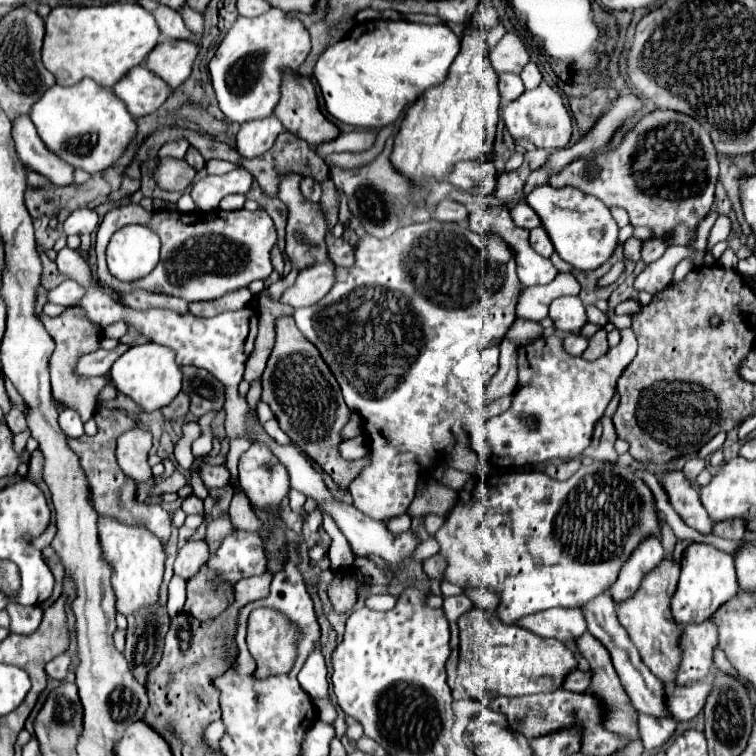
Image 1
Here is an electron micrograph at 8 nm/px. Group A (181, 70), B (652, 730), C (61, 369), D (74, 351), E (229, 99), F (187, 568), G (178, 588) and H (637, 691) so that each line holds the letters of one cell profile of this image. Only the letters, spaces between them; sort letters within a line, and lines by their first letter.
A
B
C D
E
F
G
H

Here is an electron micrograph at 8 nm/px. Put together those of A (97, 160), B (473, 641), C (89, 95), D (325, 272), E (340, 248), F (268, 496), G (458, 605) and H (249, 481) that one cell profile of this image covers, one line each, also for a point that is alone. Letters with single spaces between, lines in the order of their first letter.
A C
B
D
E
F H
G

